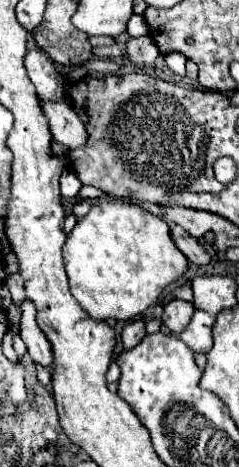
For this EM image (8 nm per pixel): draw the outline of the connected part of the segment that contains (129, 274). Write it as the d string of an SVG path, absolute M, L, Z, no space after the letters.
M97 201L85 215L85 219L77 221L75 229L67 237L63 257L71 295L81 303L81 307L93 319L117 321L127 321L143 313L149 305L159 299L163 289L171 285L177 277L181 277L189 267L187 259L183 259L183 253L175 247L175 243L171 243L169 225L161 217L155 217L139 205L119 201Z

